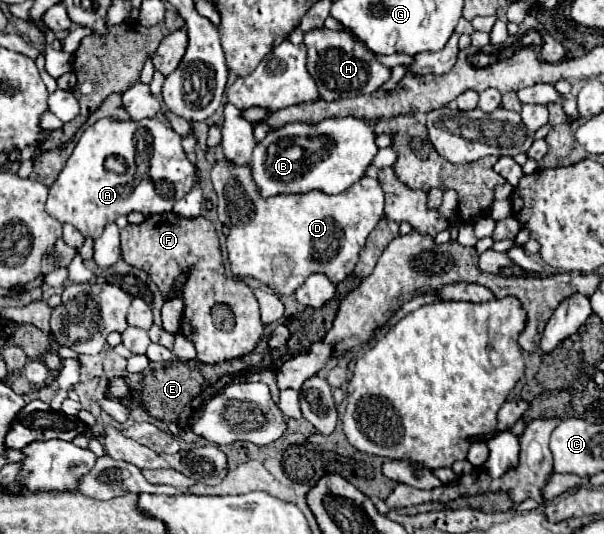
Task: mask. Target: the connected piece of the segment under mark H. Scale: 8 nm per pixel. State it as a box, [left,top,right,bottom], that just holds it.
[304,28,390,102]

